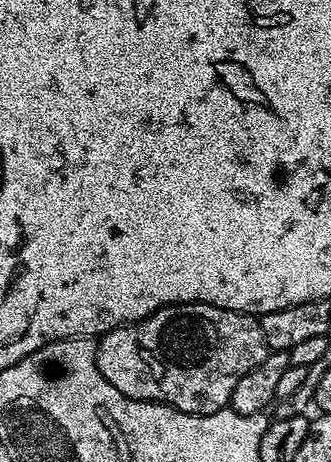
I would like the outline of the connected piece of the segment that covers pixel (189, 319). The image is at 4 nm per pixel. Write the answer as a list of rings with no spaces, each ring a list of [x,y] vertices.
[[[192,301],[189,305],[165,305],[143,321],[102,333],[97,341],[97,366],[111,387],[136,401],[160,401],[172,409],[197,413],[201,417],[226,408],[236,383],[263,363],[266,354],[261,323],[256,316],[227,311],[202,301]]]

